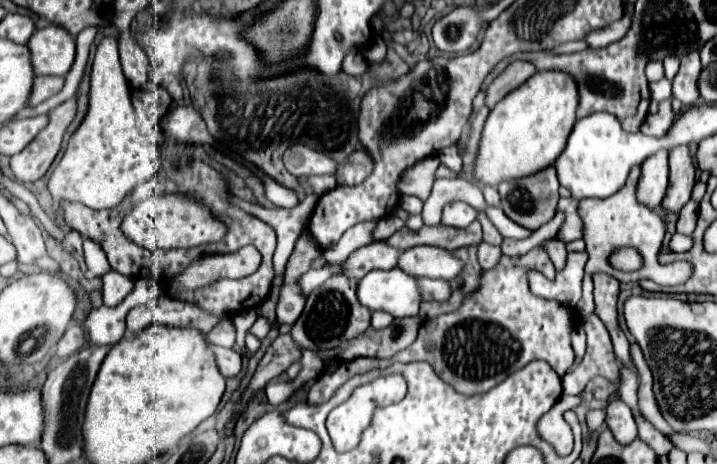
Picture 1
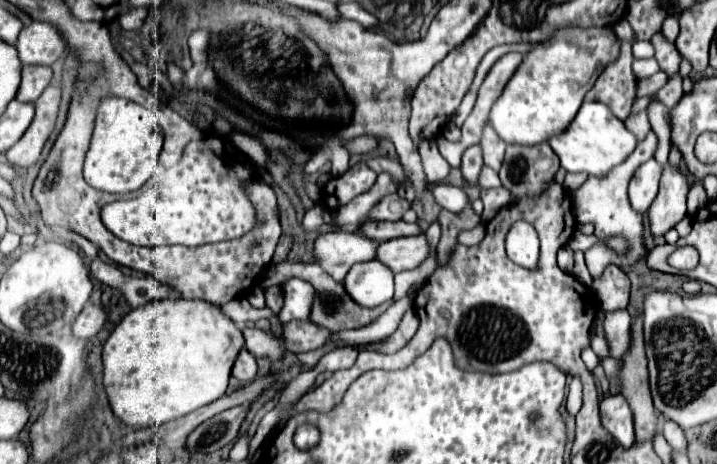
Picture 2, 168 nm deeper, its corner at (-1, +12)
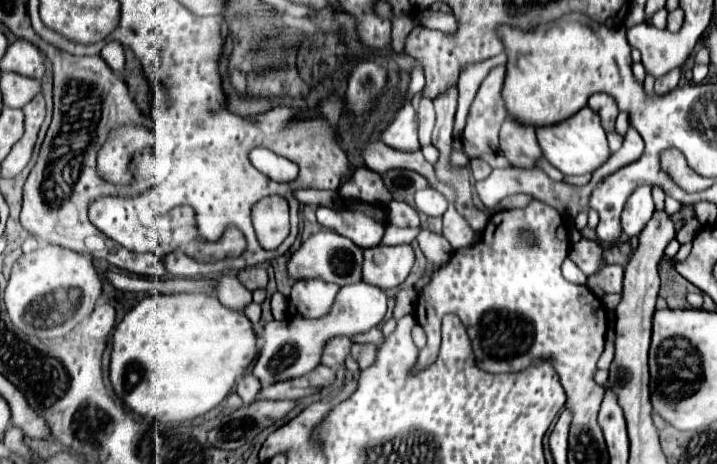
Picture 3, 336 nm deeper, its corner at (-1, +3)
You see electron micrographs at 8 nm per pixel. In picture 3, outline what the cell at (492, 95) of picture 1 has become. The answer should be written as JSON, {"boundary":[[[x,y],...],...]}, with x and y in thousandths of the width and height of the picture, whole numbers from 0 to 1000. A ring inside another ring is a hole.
{"boundary":[[[693,140],[682,153],[682,162],[676,166],[676,175],[671,179],[668,196],[665,196],[665,209],[660,213],[660,231],[654,235],[654,252],[651,252],[651,269],[646,278],[646,291],[643,291],[643,308],[646,308],[646,321],[654,338],[671,338],[676,330],[690,330],[696,325],[696,304],[693,304],[693,291],[696,291],[696,274],[699,265],[704,261],[707,252],[707,235],[704,235],[704,218],[699,209],[699,188],[702,188],[702,175],[704,175],[704,140]]]}

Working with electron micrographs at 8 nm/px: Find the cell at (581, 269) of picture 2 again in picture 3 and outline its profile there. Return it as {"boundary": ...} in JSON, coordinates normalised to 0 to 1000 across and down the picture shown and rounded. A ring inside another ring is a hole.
{"boundary":[[[810,515],[794,532],[794,558],[821,597],[833,584],[833,571],[841,554],[841,528],[833,528],[833,515]]]}

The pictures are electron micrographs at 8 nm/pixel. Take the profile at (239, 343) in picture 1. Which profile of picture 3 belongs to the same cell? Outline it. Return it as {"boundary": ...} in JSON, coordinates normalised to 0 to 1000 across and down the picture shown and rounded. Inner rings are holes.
{"boundary":[[[509,606],[481,614],[467,640],[459,675],[448,683],[448,692],[425,692],[423,683],[409,683],[397,692],[378,692],[370,700],[367,718],[361,718],[361,769],[353,787],[353,808],[364,821],[367,834],[375,834],[389,821],[400,821],[409,813],[420,813],[434,804],[448,787],[450,752],[459,731],[484,722],[492,726],[498,718],[509,718],[517,705],[526,705],[540,675],[540,636],[523,614]]]}

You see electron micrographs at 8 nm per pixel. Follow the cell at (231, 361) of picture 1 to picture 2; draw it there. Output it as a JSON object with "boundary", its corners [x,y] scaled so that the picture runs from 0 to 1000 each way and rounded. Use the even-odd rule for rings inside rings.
{"boundary":[[[336,750],[336,759],[331,763],[331,776],[325,784],[325,810],[342,828],[356,810],[356,802],[358,802],[356,767],[344,750]]]}

